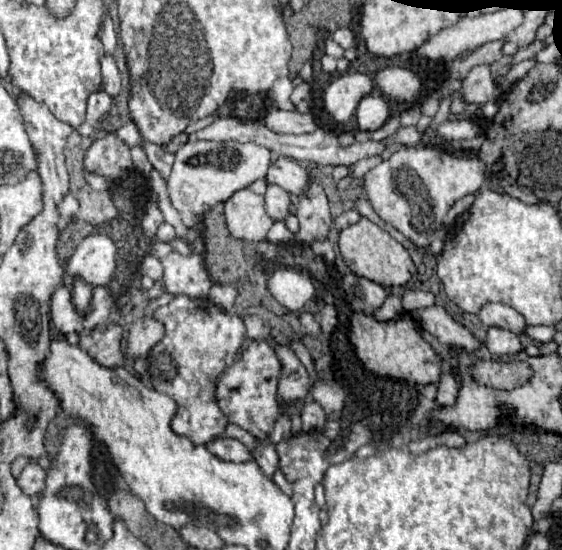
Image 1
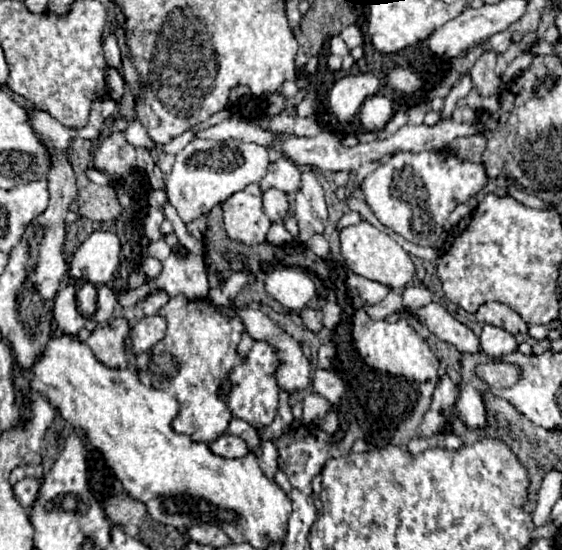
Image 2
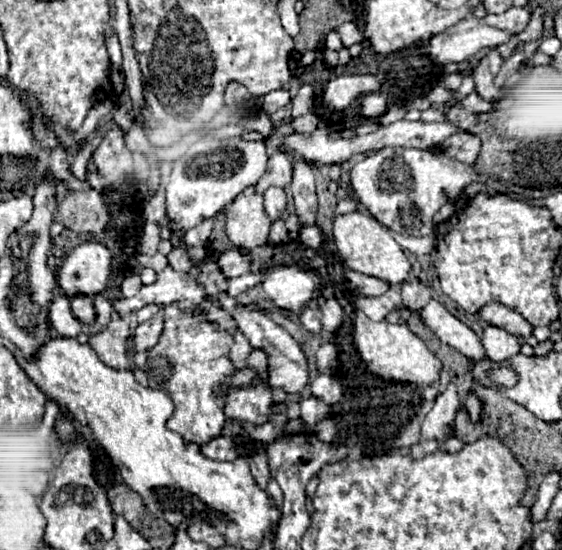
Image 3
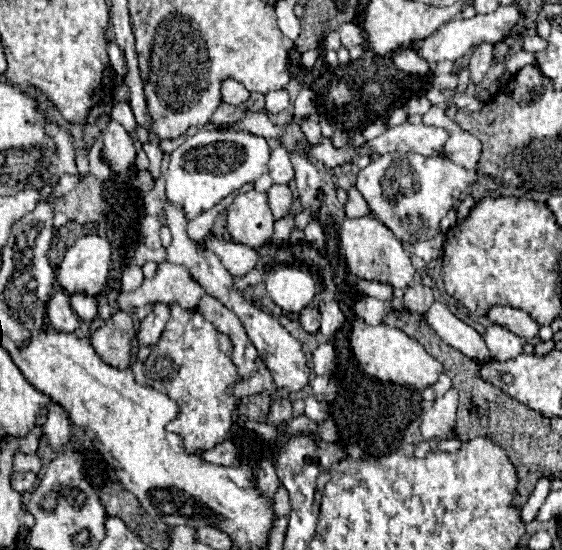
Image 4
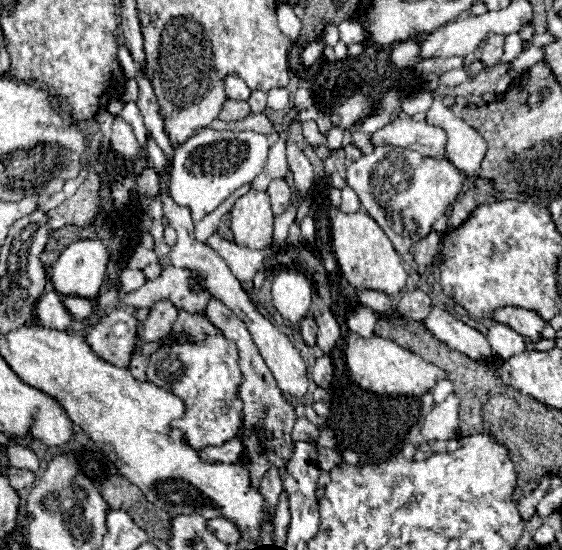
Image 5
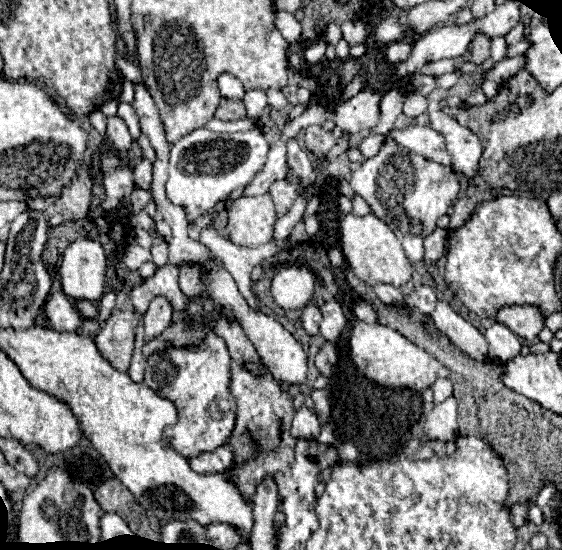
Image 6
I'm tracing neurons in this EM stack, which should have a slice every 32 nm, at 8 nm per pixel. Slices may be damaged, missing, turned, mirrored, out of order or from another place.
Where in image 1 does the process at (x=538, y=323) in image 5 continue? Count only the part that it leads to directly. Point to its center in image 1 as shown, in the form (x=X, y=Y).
(x=494, y=314)

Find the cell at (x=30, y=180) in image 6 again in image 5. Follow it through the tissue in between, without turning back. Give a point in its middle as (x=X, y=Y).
(x=4, y=139)

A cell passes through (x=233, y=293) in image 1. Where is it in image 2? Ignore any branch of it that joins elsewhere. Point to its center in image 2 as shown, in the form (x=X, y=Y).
(x=222, y=296)

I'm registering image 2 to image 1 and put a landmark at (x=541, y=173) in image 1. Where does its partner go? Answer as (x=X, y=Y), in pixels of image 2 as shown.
(x=546, y=173)

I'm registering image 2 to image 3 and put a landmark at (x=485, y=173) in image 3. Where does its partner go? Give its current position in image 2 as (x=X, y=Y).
(x=493, y=175)

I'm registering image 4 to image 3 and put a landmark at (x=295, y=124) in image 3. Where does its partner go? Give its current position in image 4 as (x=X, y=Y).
(x=298, y=126)

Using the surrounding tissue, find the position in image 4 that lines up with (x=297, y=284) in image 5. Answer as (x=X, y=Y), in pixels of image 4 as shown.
(x=299, y=278)

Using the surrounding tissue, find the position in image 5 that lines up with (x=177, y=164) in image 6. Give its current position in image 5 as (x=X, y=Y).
(x=183, y=166)

